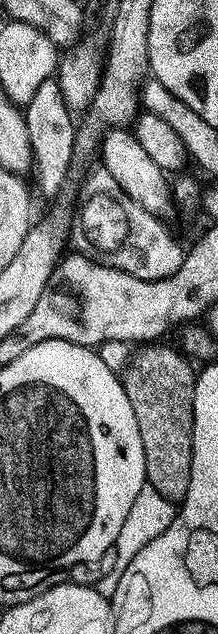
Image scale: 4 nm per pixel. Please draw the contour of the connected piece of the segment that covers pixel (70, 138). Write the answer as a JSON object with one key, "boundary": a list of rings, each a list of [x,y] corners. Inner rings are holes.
{"boundary":[[[51,79],[36,87],[36,95],[32,95],[32,99],[24,107],[24,116],[28,139],[31,141],[32,176],[38,180],[38,189],[44,196],[57,198],[63,192],[62,184],[70,173],[70,160],[76,154],[75,114],[64,103],[64,95],[57,80]]]}

